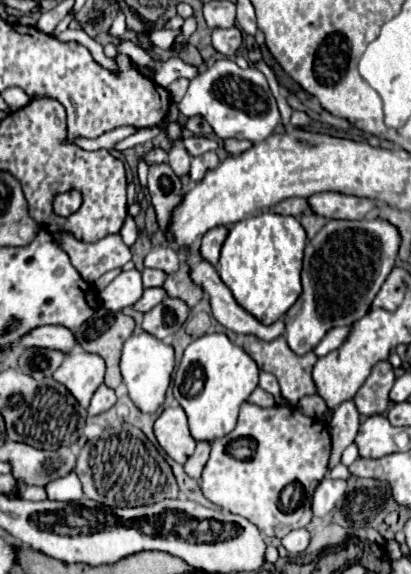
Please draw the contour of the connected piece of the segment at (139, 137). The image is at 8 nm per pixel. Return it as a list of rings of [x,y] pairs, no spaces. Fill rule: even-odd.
[[[156,126],[156,128],[142,128],[142,130],[136,130],[132,136],[128,136],[126,140],[122,140],[122,142],[118,142],[114,148],[116,150],[126,150],[126,148],[132,148],[132,146],[136,146],[136,144],[144,144],[144,142],[150,142],[152,138],[156,138],[158,134],[160,134],[162,130]]]

